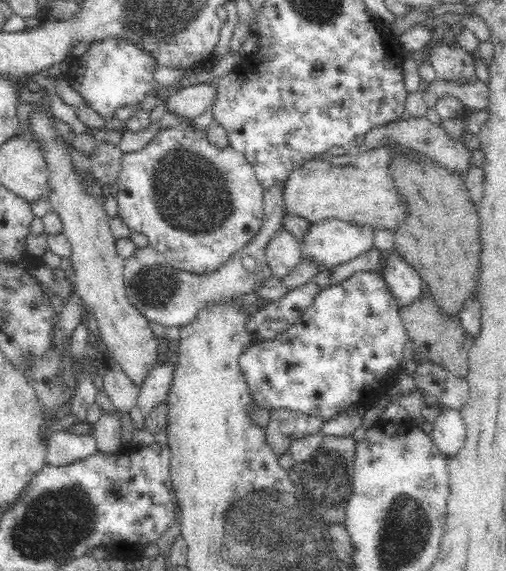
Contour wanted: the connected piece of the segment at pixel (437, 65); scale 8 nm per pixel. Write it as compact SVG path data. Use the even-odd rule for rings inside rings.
M458 42L455 45L441 45L441 47L423 47L423 54L429 53L429 61L436 77L444 82L455 82L455 84L475 83L474 55L467 52Z

